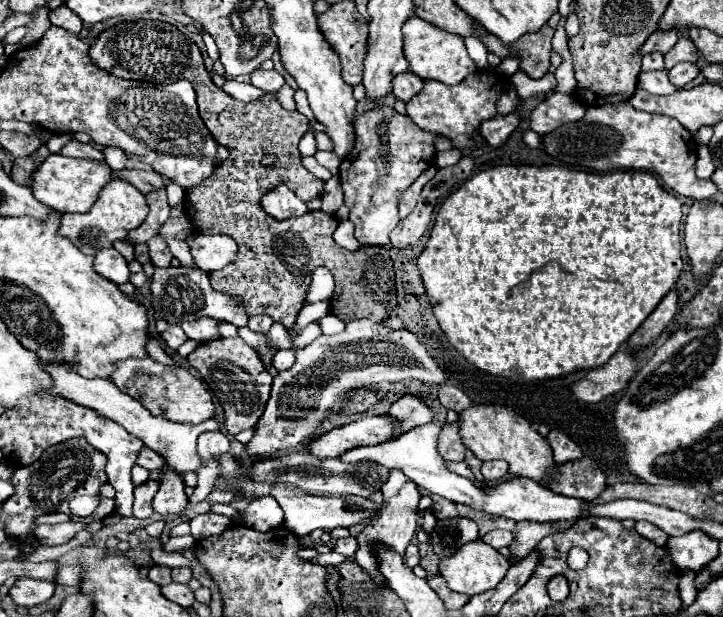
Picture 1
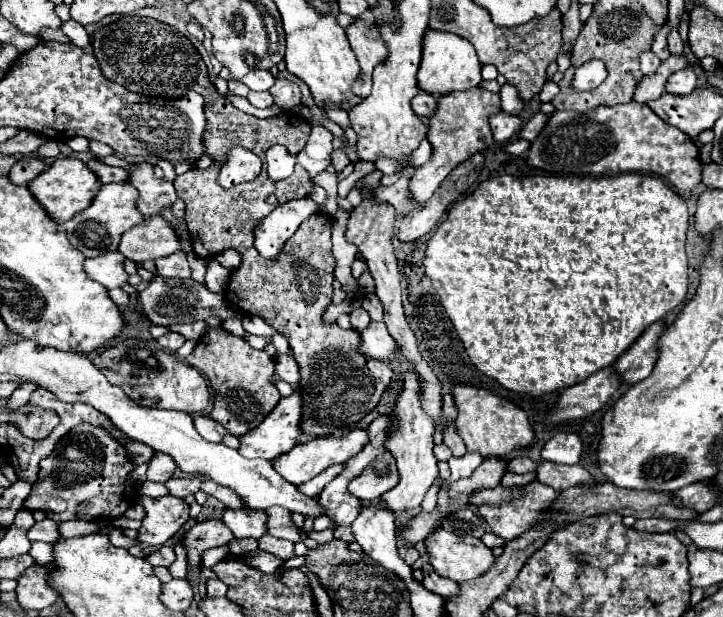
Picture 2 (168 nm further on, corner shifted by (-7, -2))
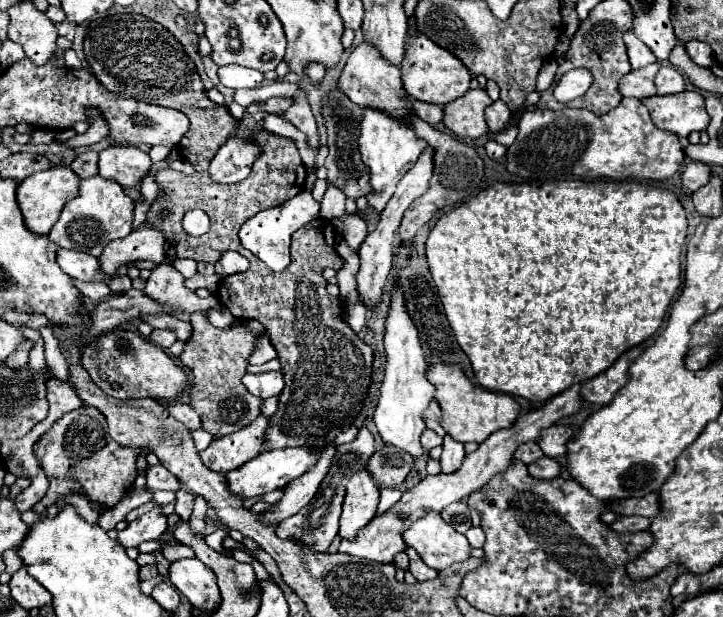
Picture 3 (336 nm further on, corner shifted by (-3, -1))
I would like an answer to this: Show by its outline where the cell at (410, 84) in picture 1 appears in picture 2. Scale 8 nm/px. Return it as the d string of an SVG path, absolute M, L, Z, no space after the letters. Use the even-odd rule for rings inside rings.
M421 93L413 99L413 111L421 117L421 119L429 119L437 109L437 97L431 97L429 93Z

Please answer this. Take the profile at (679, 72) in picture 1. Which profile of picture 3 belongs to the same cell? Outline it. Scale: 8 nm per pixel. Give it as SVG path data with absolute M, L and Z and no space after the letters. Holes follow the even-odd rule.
M663 66L655 76L655 86L657 86L657 94L661 94L661 96L677 94L677 92L685 90L685 78L677 68Z

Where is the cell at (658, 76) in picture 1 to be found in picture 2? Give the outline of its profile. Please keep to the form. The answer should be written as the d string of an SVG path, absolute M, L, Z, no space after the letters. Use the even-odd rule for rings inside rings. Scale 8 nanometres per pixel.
M651 51L641 53L639 61L641 61L641 71L643 71L643 73L653 73L653 71L659 67L659 63L661 63L661 59L655 57L655 53L651 53Z

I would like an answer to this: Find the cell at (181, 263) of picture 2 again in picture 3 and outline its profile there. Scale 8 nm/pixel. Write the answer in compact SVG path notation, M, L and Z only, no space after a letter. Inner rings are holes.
M163 262L151 270L145 292L147 296L163 302L167 310L181 308L187 314L209 310L219 304L217 300L201 300L193 290L189 290L185 286L183 274L171 262Z

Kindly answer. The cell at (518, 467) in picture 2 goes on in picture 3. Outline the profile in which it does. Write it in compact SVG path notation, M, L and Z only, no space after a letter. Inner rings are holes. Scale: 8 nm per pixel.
M525 442L525 444L521 444L519 448L517 448L517 452L515 452L515 460L519 460L519 462L523 462L523 464L533 464L535 460L539 460L543 456L543 452L541 452L541 448L537 446L537 442Z

